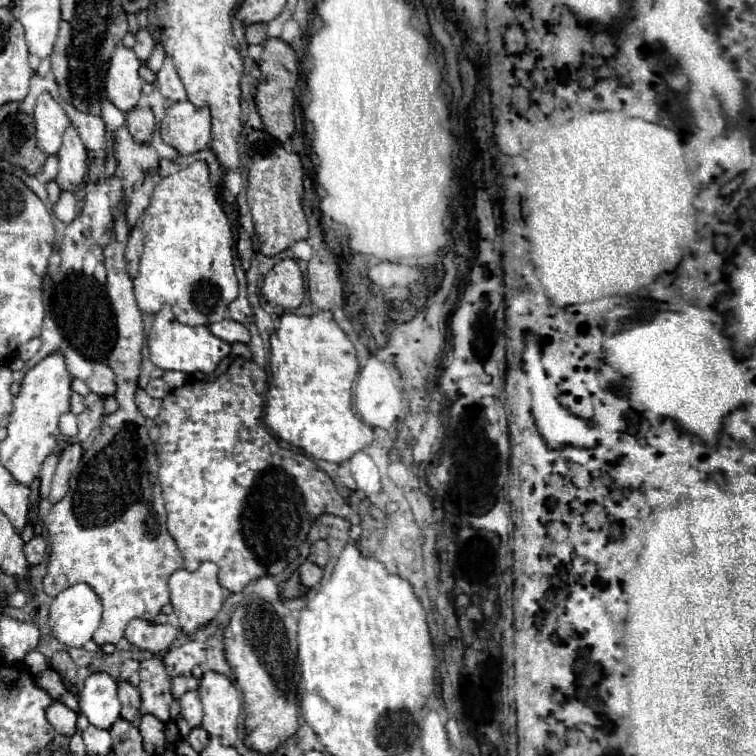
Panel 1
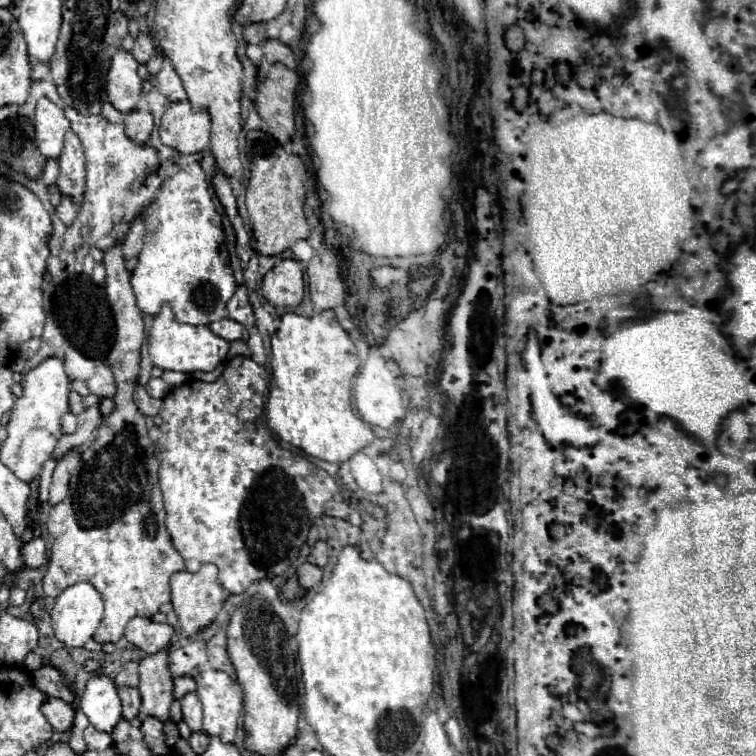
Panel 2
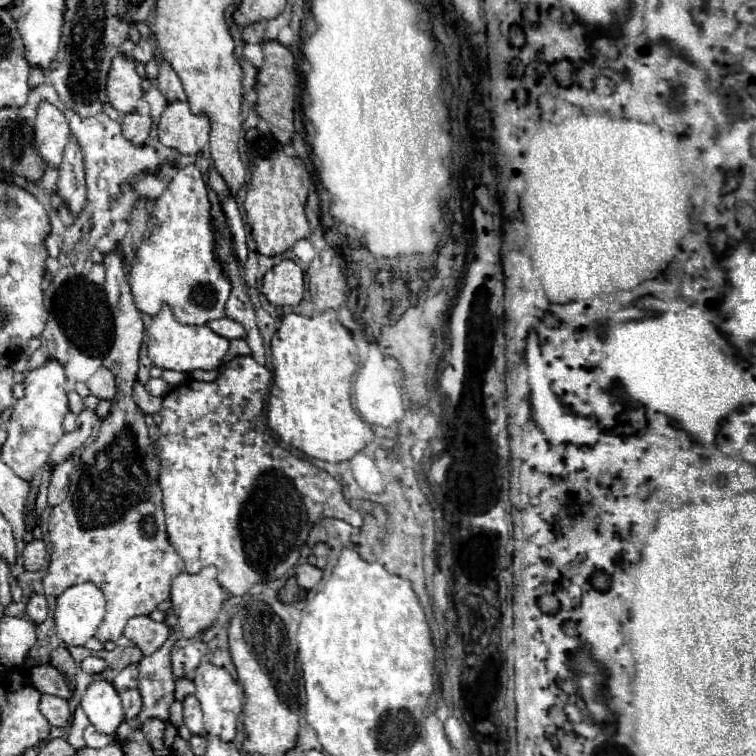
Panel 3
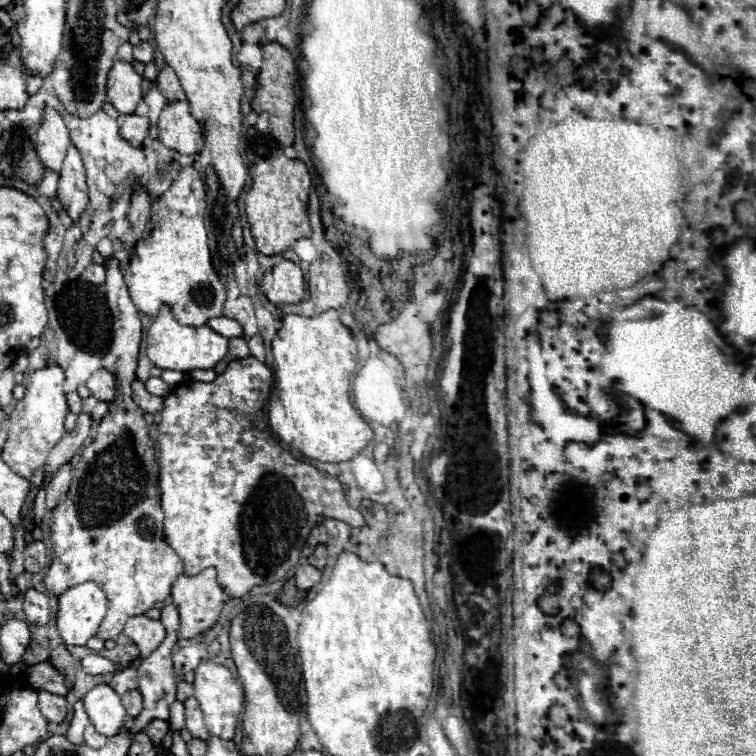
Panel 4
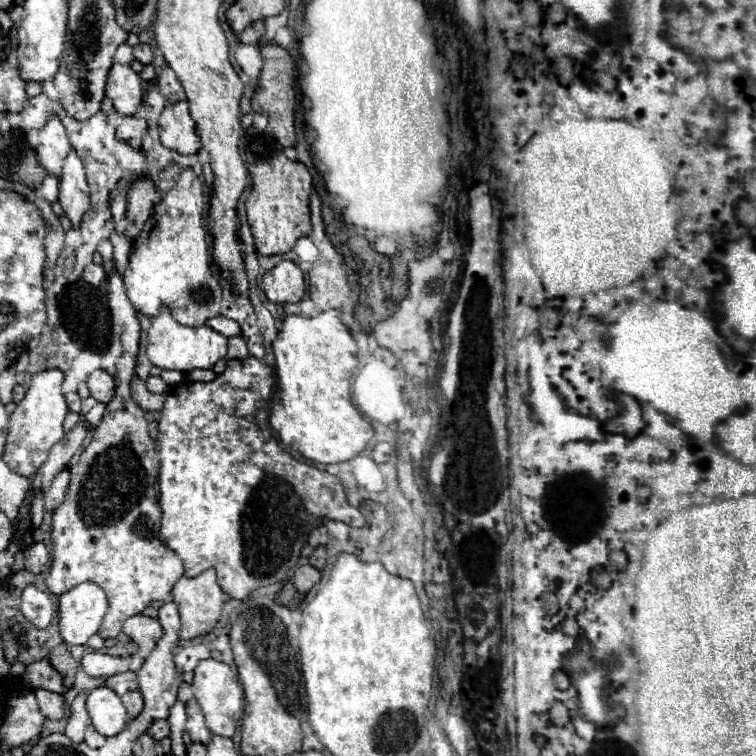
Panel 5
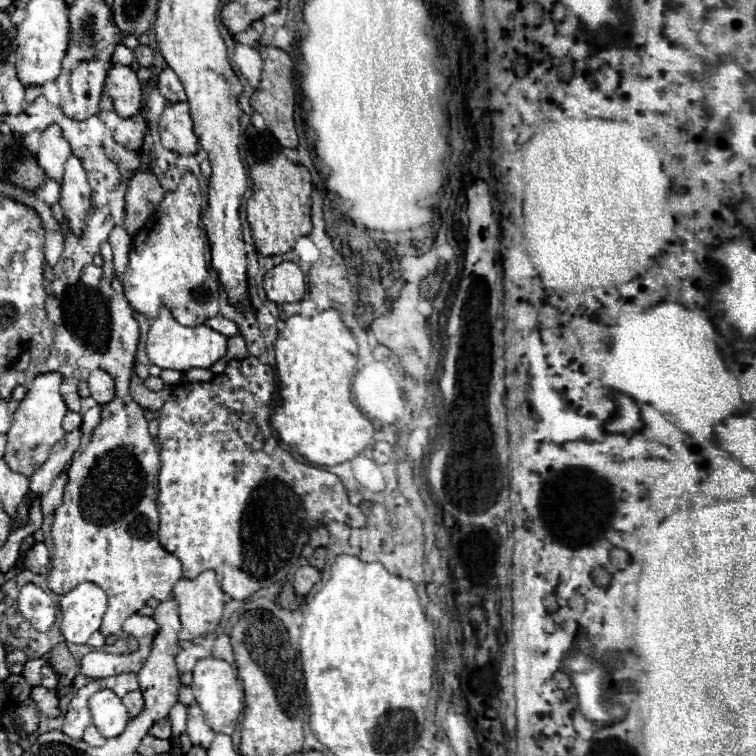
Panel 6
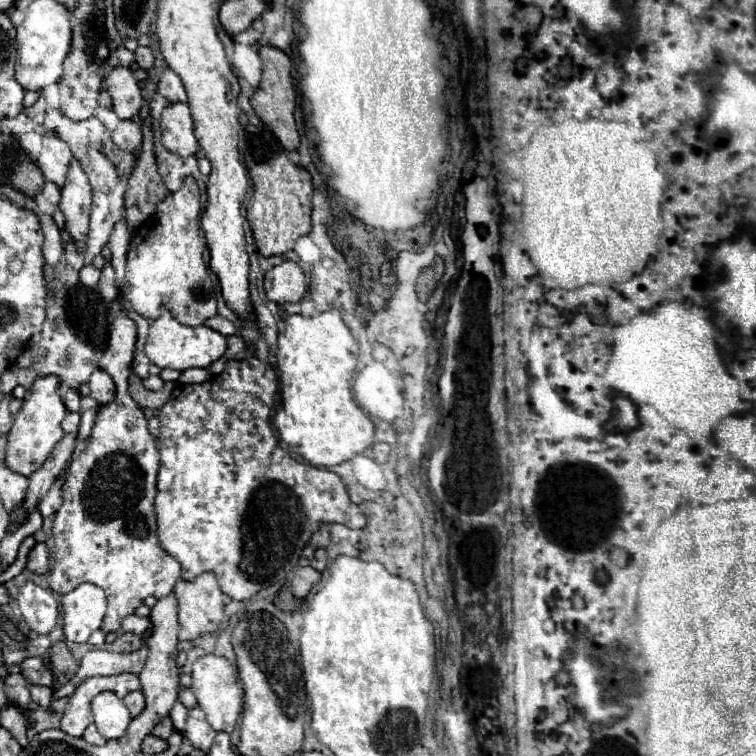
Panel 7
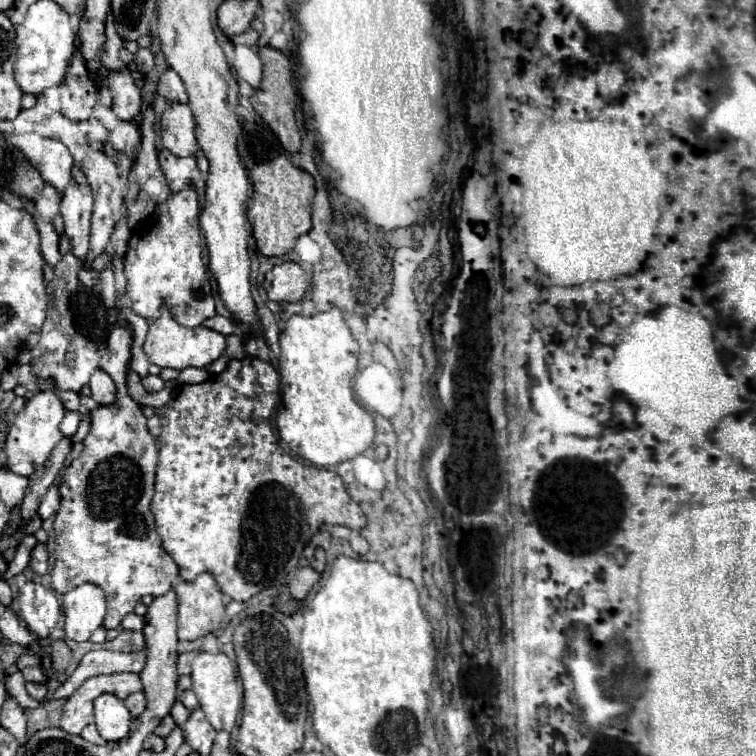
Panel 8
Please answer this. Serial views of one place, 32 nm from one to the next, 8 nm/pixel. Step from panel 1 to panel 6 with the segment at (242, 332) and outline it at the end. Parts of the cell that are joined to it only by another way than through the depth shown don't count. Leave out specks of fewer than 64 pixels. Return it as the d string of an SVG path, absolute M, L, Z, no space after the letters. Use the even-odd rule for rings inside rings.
M214 316L214 318L210 318L210 320L206 320L204 322L206 326L210 326L212 330L216 330L216 332L220 332L220 334L224 334L226 338L230 338L230 336L236 336L238 334L238 328L236 328L236 324L232 322L232 320L228 320L228 318L224 318L224 316Z

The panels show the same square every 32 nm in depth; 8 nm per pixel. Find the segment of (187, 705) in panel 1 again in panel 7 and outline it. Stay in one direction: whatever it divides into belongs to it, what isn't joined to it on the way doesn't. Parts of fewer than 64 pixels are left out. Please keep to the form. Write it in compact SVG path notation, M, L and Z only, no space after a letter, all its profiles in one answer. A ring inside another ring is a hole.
M192 708L188 714L188 722L184 728L184 736L190 740L192 748L208 752L212 746L212 740L216 736L216 732L212 730L212 726L208 724L204 712L200 708Z

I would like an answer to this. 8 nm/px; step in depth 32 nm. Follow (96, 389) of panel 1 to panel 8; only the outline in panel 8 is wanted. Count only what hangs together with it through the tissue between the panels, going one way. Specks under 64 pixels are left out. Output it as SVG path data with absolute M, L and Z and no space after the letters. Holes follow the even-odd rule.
M104 370L92 374L90 390L92 390L92 398L102 406L108 406L116 400L116 384Z

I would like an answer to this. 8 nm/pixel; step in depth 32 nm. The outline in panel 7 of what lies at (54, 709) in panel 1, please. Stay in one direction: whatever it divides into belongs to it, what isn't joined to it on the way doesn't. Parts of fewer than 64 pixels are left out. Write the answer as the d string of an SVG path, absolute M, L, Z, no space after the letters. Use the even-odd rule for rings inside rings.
M30 684L30 696L34 702L38 702L38 706L46 708L52 704L52 688L48 686L38 686L38 684Z

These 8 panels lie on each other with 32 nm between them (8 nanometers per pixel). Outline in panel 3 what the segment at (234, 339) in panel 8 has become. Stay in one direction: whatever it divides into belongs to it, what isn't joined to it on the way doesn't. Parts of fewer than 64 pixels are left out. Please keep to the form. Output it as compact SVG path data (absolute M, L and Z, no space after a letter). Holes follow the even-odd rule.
M238 338L238 340L232 340L232 342L230 342L230 350L228 350L226 360L234 358L234 356L248 356L248 354L250 354L250 348L248 348L246 340Z

